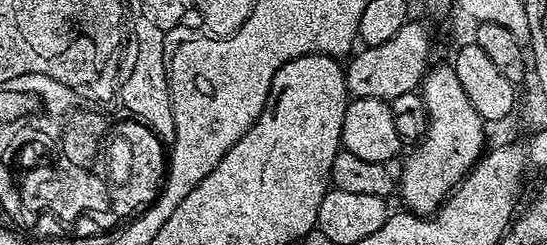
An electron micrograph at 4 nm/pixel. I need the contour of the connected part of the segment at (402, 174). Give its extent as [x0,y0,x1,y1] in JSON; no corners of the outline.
[398,63,485,215]

